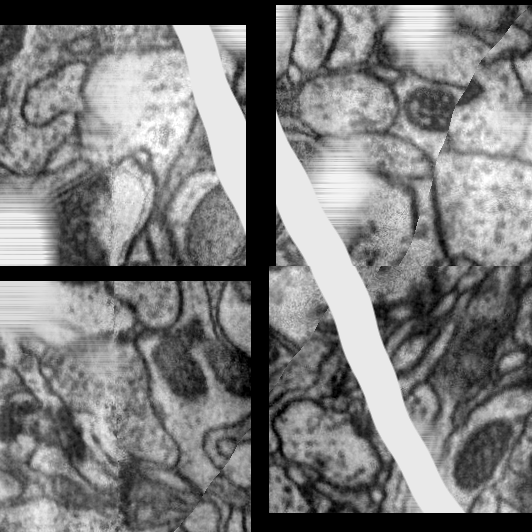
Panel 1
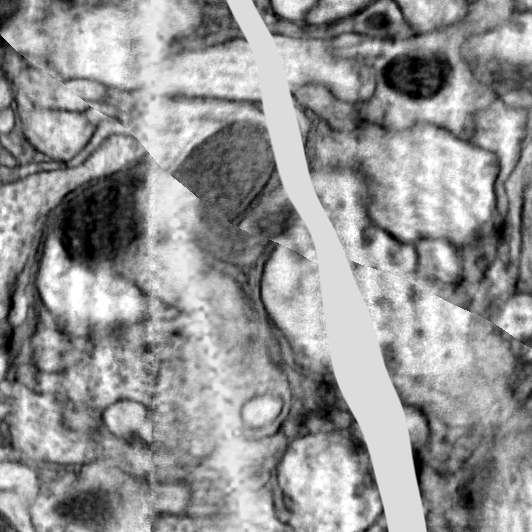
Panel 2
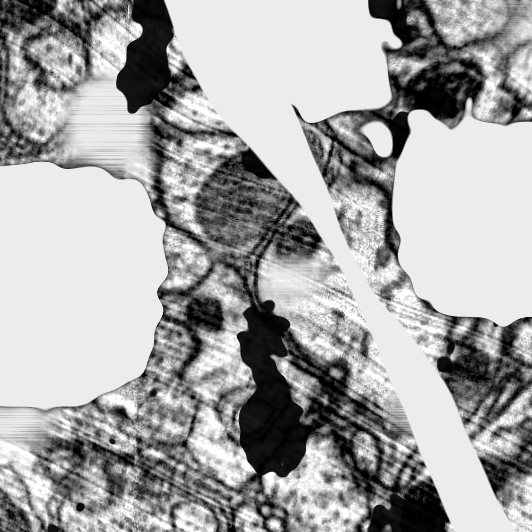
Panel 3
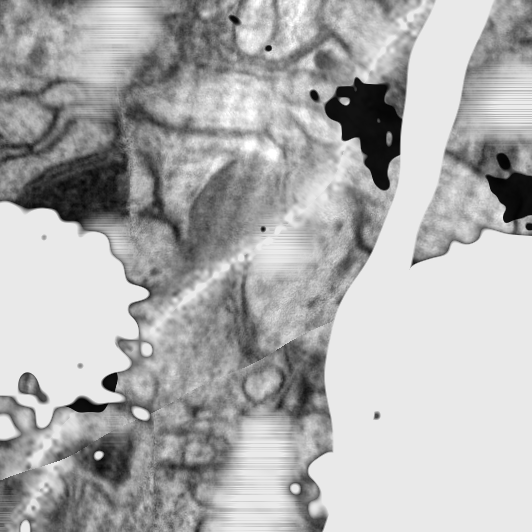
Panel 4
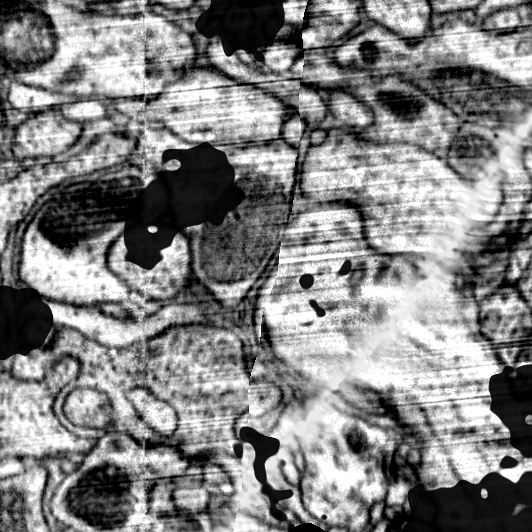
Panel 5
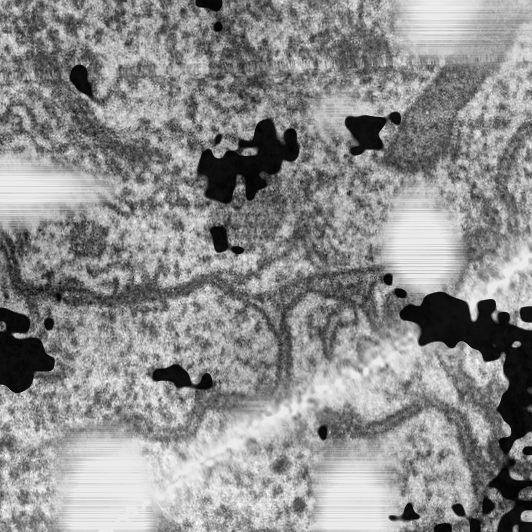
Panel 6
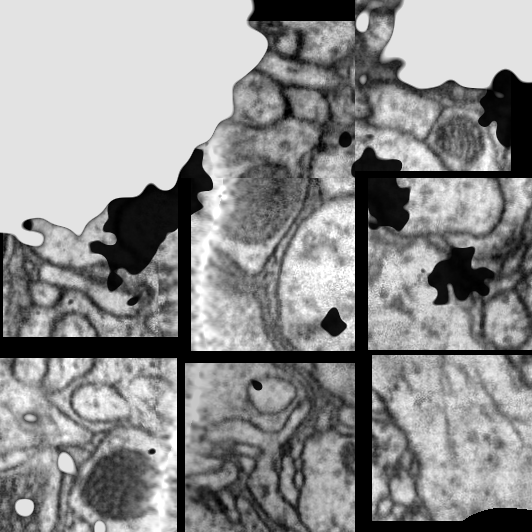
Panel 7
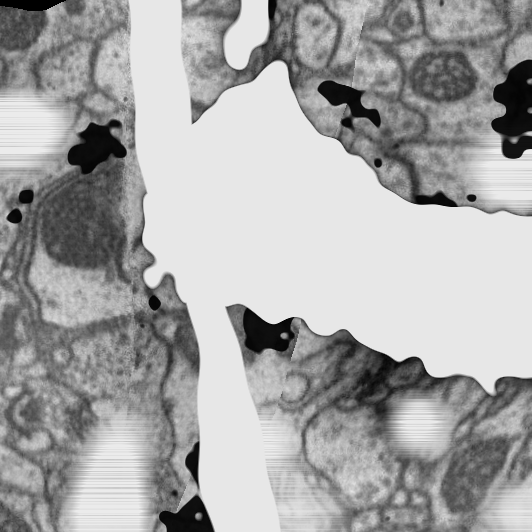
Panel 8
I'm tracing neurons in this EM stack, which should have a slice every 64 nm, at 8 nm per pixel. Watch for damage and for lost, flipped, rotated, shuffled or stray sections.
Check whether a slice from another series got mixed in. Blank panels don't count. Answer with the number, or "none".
6

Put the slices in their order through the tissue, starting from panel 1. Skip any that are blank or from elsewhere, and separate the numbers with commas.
1, 8, 3, 2, 4, 5, 7

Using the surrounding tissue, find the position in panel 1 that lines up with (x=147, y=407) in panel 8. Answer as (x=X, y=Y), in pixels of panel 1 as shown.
(x=138, y=417)

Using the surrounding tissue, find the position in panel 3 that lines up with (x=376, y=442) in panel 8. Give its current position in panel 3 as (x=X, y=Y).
(x=338, y=474)

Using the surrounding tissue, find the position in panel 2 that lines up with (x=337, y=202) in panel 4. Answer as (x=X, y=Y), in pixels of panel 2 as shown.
(x=340, y=184)

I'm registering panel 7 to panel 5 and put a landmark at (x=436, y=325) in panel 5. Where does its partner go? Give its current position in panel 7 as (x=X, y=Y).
(x=441, y=332)

